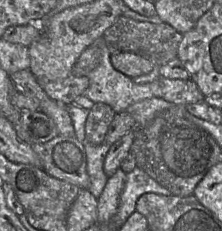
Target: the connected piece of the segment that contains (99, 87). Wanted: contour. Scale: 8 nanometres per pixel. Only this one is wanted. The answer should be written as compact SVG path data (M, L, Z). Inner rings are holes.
M103 37L98 38L94 43L98 43L102 50L102 58L99 65L87 74L89 87L84 95L94 103L104 103L109 105L115 113L125 111L131 104L149 98L162 97L162 90L159 80L150 83L136 84L132 79L117 71L111 64L111 53Z

